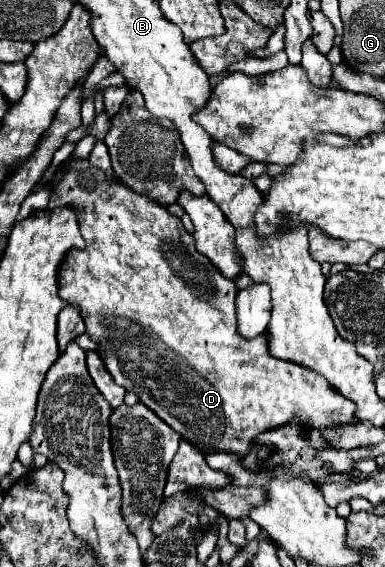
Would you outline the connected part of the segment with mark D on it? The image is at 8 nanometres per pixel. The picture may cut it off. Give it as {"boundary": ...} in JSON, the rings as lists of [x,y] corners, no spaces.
{"boundary":[[[68,158],[68,160],[64,160],[64,164],[66,164],[66,168],[52,182],[52,196],[48,200],[48,206],[50,206],[50,210],[58,204],[66,206],[66,202],[70,202],[70,206],[82,206],[82,218],[78,218],[78,222],[80,222],[80,230],[82,230],[82,238],[86,240],[86,246],[82,250],[70,250],[70,254],[66,254],[66,262],[62,264],[62,270],[58,270],[58,292],[64,302],[68,302],[70,306],[80,310],[82,320],[86,324],[86,334],[98,344],[100,358],[104,360],[108,372],[120,386],[124,386],[128,392],[132,390],[144,406],[148,406],[158,418],[162,418],[168,426],[172,426],[186,442],[190,442],[190,444],[194,444],[194,448],[202,450],[202,454],[210,454],[210,452],[218,450],[218,452],[234,452],[238,456],[246,456],[252,450],[254,438],[258,434],[262,434],[270,428],[282,426],[296,418],[302,424],[312,428],[310,446],[314,450],[326,450],[328,444],[320,436],[318,428],[338,426],[338,424],[356,424],[354,402],[350,402],[348,398],[342,398],[322,376],[318,376],[312,370],[306,370],[304,366],[298,366],[294,362],[270,358],[266,336],[246,340],[238,334],[236,314],[234,314],[234,300],[236,300],[238,288],[232,280],[224,278],[220,274],[220,270],[216,266],[212,266],[204,254],[200,254],[194,248],[194,238],[184,230],[180,218],[172,216],[166,210],[166,206],[160,206],[158,202],[154,202],[150,198],[142,198],[140,194],[134,194],[134,190],[130,190],[122,182],[106,182],[106,176],[102,174],[102,170],[94,170],[94,166],[90,166],[90,160]]]}

